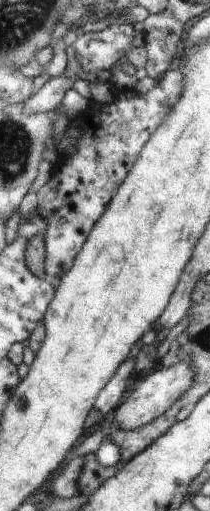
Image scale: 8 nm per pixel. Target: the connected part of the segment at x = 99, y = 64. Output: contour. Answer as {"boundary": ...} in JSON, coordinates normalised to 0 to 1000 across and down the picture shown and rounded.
{"boundary":[[[533,47],[495,61],[443,61],[352,80],[362,110],[395,141],[524,135],[605,112],[633,90],[648,51]]]}

